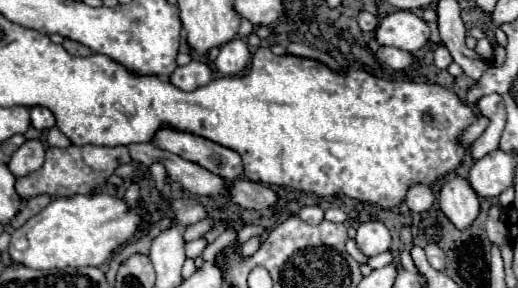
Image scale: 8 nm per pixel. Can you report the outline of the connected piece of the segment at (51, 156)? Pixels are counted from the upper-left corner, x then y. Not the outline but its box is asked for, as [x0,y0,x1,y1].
[16,146,130,200]

